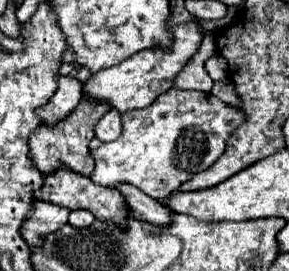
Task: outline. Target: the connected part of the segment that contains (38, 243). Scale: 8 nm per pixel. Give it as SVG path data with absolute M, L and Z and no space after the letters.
M34 201L34 213L30 219L26 219L20 227L22 239L30 247L42 247L46 233L54 233L62 229L68 221L70 211L62 209L60 205L50 205L46 201Z

